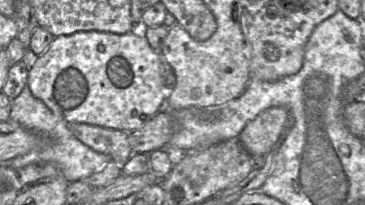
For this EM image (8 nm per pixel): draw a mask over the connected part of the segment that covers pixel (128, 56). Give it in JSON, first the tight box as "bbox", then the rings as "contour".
{"bbox":[28,31,176,133],"contour":[[[83,31],[71,35],[61,35],[53,38],[48,49],[38,56],[35,64],[29,70],[28,87],[37,99],[41,100],[55,115],[61,117],[67,123],[85,123],[110,129],[126,131],[128,133],[140,129],[160,112],[160,106],[173,93],[176,86],[176,76],[172,67],[168,64],[161,52],[155,51],[145,37],[134,32],[126,34],[114,34],[99,31]]]}

